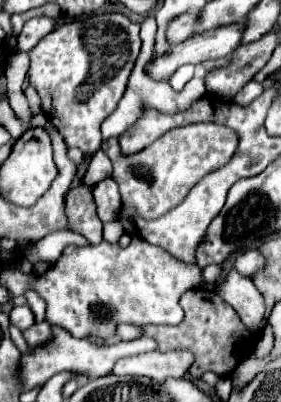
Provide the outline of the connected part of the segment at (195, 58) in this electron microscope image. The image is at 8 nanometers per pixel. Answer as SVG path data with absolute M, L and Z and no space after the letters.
M234 22L194 34L186 42L174 46L170 54L156 58L148 68L150 78L168 80L182 64L200 64L204 60L230 56L238 46L242 46L242 28L246 28L244 22Z

